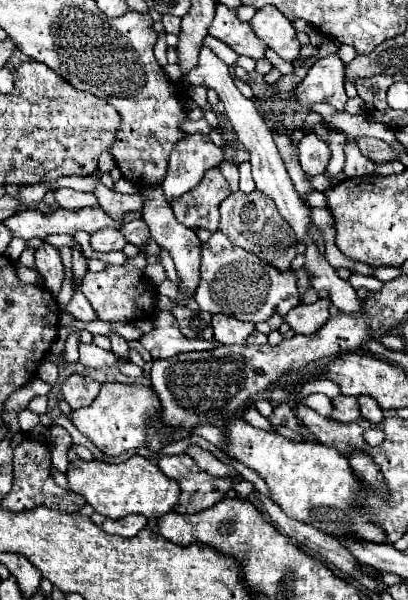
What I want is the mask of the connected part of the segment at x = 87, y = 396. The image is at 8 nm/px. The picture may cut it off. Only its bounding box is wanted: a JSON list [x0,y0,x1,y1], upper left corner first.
[61,374,101,410]

